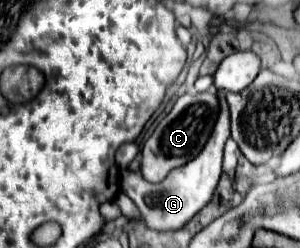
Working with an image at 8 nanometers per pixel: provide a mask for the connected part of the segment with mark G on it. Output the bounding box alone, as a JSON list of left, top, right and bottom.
[125,95,229,231]

